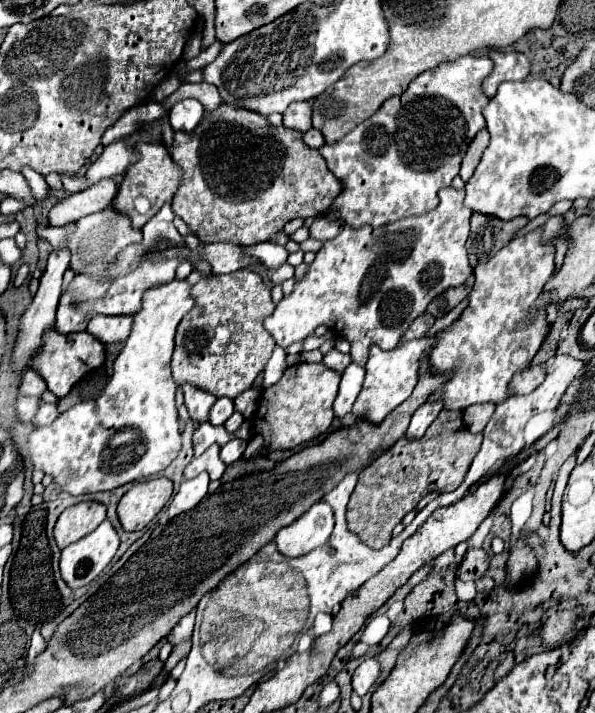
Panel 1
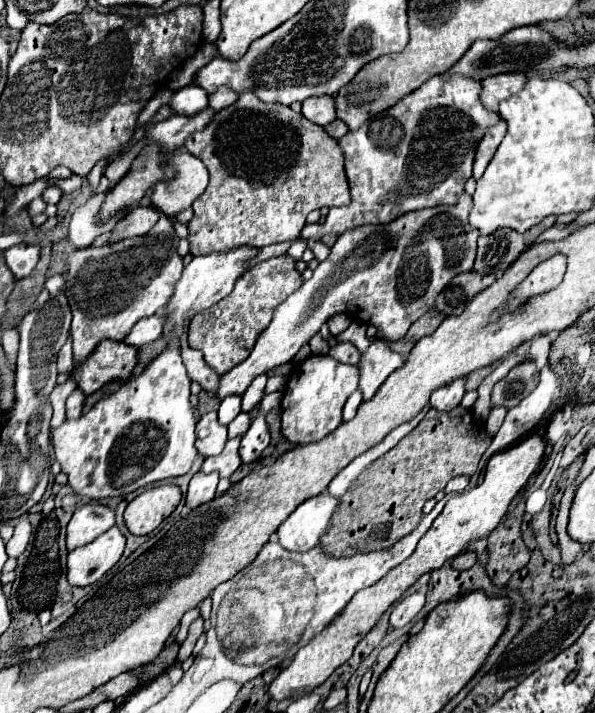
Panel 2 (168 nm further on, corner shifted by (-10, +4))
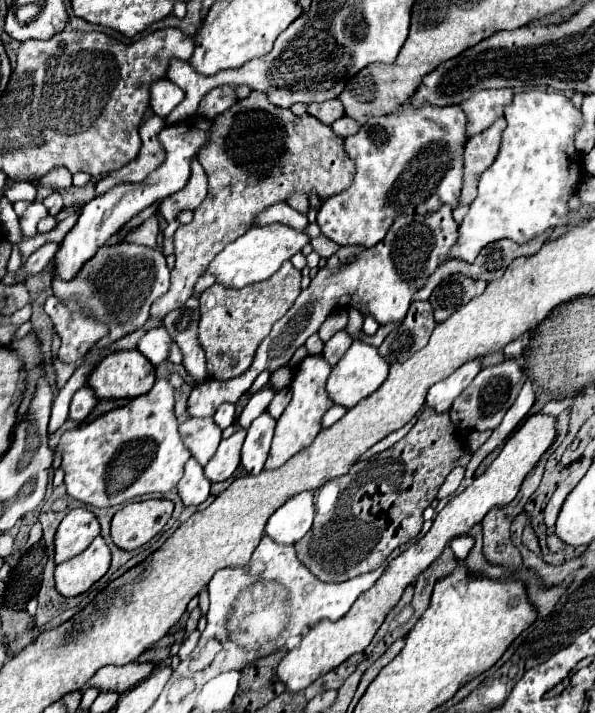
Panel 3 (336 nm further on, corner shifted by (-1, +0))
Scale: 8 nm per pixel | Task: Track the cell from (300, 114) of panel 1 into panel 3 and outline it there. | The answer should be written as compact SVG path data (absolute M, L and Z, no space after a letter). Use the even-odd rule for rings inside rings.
M330 99L330 101L324 101L324 103L310 103L308 113L314 115L316 119L320 119L326 125L332 125L336 119L340 119L344 115L344 107L338 99Z

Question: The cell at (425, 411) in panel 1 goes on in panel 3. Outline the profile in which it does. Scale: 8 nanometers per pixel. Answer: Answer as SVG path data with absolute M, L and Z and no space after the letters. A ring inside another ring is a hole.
M470 359L468 363L464 363L450 377L430 387L426 405L434 407L438 413L450 411L452 401L472 383L472 379L478 375L480 369L482 369L482 359Z

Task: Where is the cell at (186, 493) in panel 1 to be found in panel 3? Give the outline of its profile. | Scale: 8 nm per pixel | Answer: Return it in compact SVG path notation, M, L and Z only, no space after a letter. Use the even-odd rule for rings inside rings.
M192 457L186 463L186 471L184 477L178 483L178 495L182 499L184 505L200 505L208 499L210 495L210 481L204 475L204 467Z

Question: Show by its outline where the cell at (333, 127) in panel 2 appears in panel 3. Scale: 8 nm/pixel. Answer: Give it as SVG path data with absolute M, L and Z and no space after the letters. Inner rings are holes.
M342 117L342 119L338 119L338 123L334 123L332 125L332 129L334 129L334 133L338 133L340 137L350 137L350 135L354 135L358 129L360 129L360 125L354 121L354 119L350 119L350 117Z

